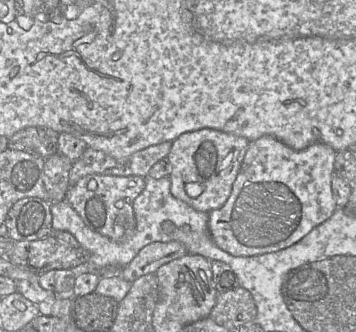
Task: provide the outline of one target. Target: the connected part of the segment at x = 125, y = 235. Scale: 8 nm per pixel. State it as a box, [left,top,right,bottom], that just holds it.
[66,174,145,242]

